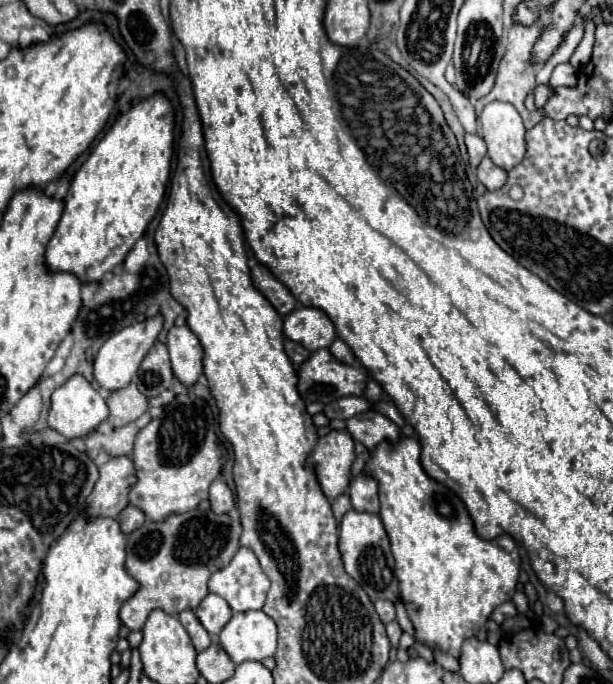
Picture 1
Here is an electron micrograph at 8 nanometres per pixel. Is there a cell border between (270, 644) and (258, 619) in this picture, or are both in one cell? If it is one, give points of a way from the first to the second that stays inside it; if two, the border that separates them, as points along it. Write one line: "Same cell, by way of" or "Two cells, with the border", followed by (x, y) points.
Same cell, by way of (264, 625)

